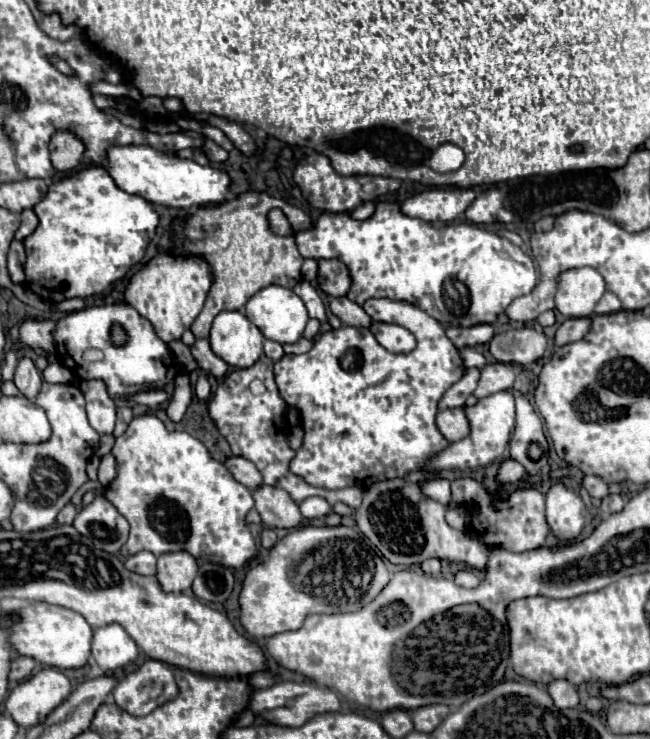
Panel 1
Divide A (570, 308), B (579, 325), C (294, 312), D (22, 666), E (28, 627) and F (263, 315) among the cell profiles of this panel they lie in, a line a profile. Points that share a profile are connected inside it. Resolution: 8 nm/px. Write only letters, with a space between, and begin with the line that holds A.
A
B
C F
D
E

